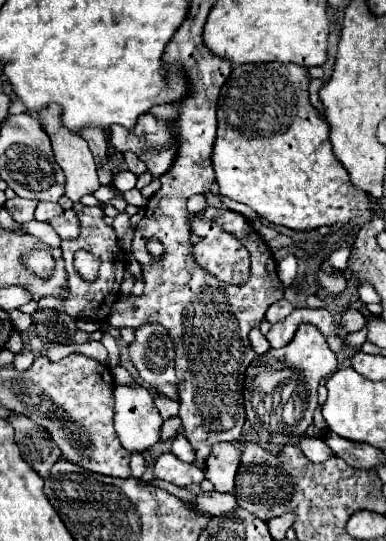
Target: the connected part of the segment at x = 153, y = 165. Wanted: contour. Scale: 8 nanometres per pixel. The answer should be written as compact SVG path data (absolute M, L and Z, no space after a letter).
M146 113L146 115L142 115L140 119L138 119L138 123L136 123L136 127L130 131L130 129L124 129L122 125L112 125L110 127L110 133L112 133L112 145L114 145L114 149L116 151L120 151L120 153L126 153L126 151L132 151L132 153L136 153L138 155L138 159L140 161L144 161L146 163L146 167L148 167L148 171L150 171L150 175L152 175L152 183L150 185L146 185L144 189L142 189L142 195L148 199L150 195L154 195L158 189L160 189L160 183L158 183L158 177L162 177L170 167L172 167L172 163L174 163L174 159L176 159L176 155L178 155L178 131L174 129L174 125L172 123L162 123L162 121L158 121L154 115L150 115L150 113Z

